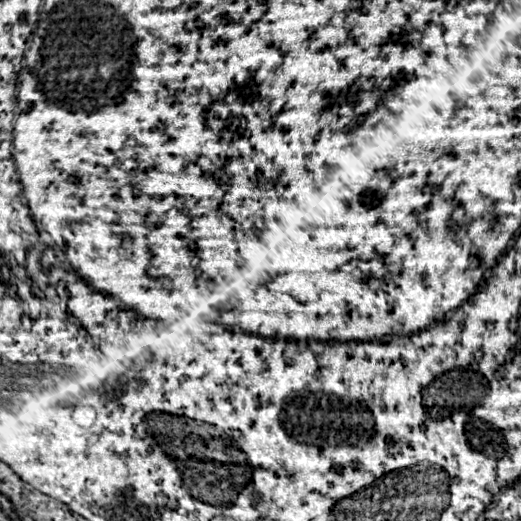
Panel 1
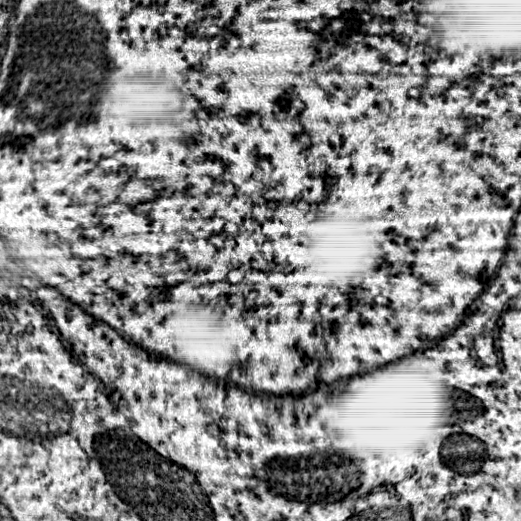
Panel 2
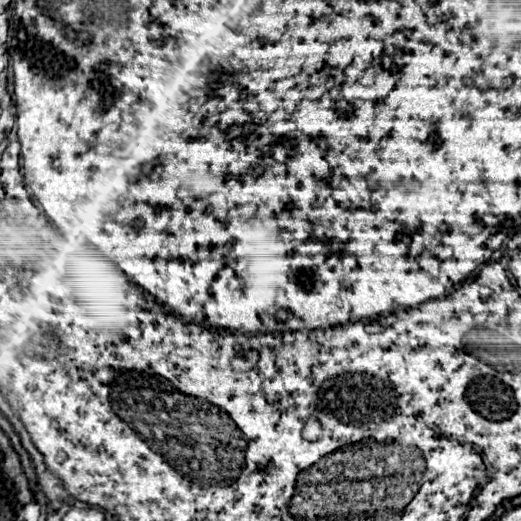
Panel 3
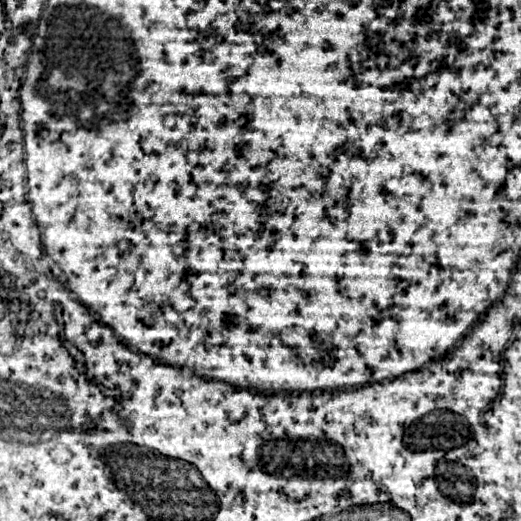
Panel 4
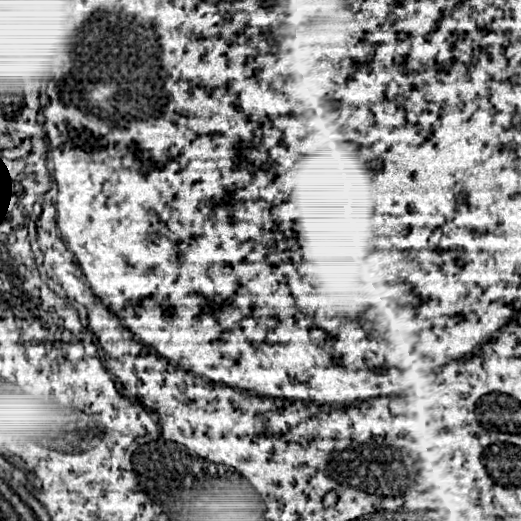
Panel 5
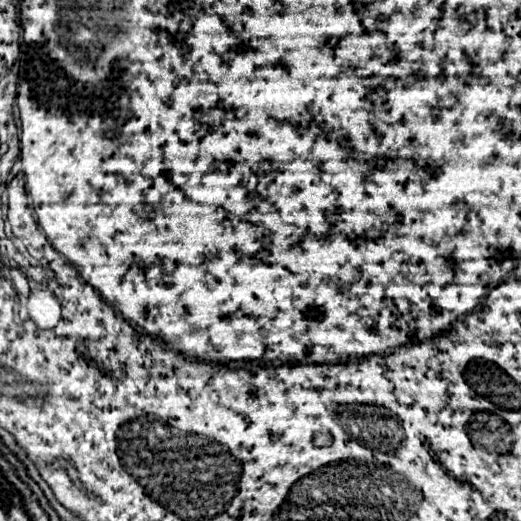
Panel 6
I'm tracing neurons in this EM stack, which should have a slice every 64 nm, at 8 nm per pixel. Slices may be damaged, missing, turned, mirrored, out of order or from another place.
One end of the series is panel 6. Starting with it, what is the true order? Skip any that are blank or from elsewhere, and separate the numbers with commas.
6, 3, 5, 2, 4, 1

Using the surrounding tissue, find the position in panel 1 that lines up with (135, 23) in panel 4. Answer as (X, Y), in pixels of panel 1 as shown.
(126, 6)

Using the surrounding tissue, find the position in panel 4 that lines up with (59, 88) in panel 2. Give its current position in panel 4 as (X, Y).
(85, 85)

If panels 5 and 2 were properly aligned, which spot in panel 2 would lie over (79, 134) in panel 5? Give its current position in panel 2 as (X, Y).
(12, 131)

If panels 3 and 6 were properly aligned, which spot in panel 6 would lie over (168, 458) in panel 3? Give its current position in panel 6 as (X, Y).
(164, 499)

